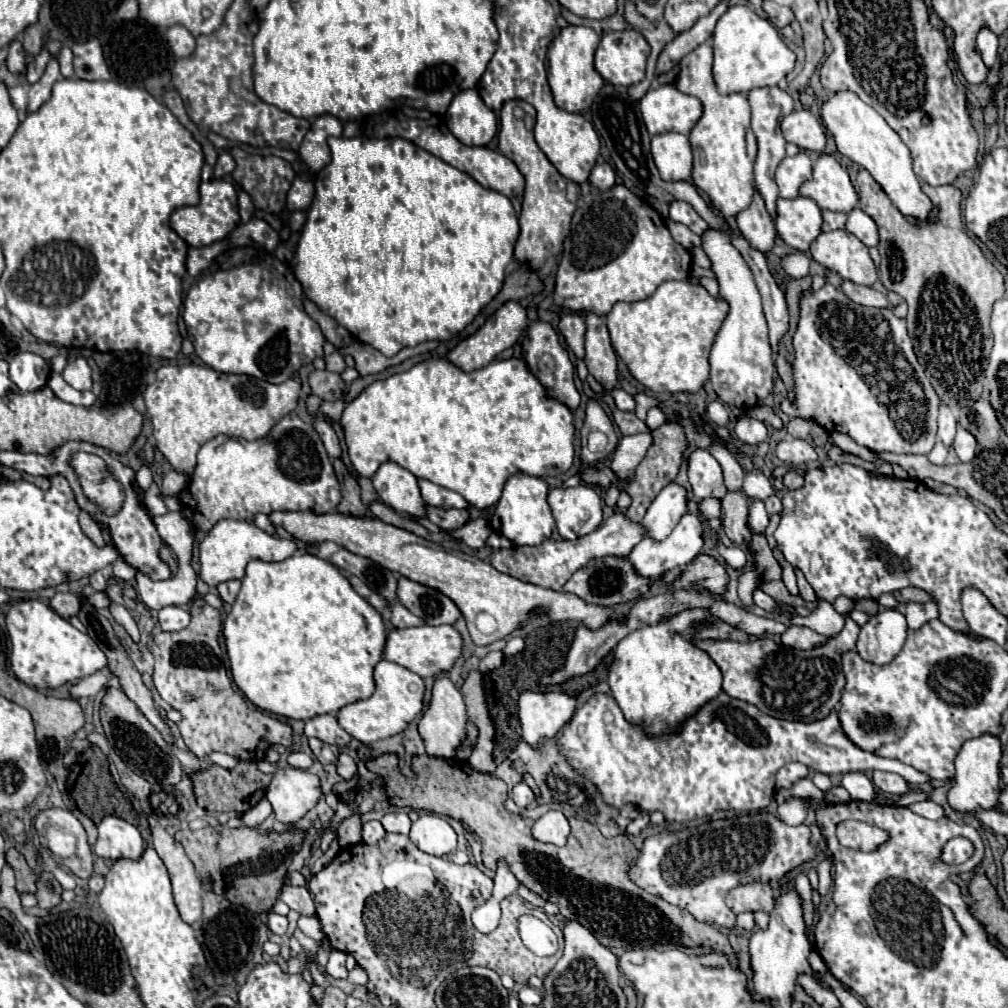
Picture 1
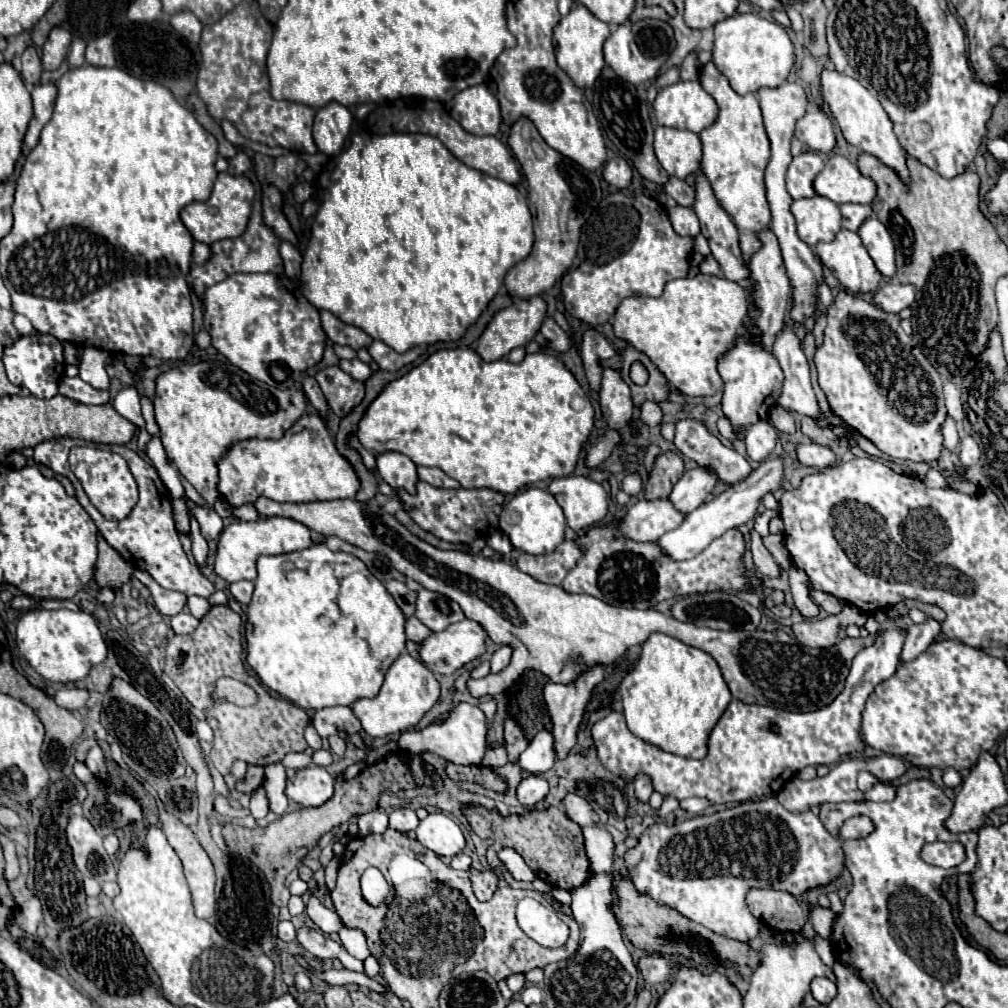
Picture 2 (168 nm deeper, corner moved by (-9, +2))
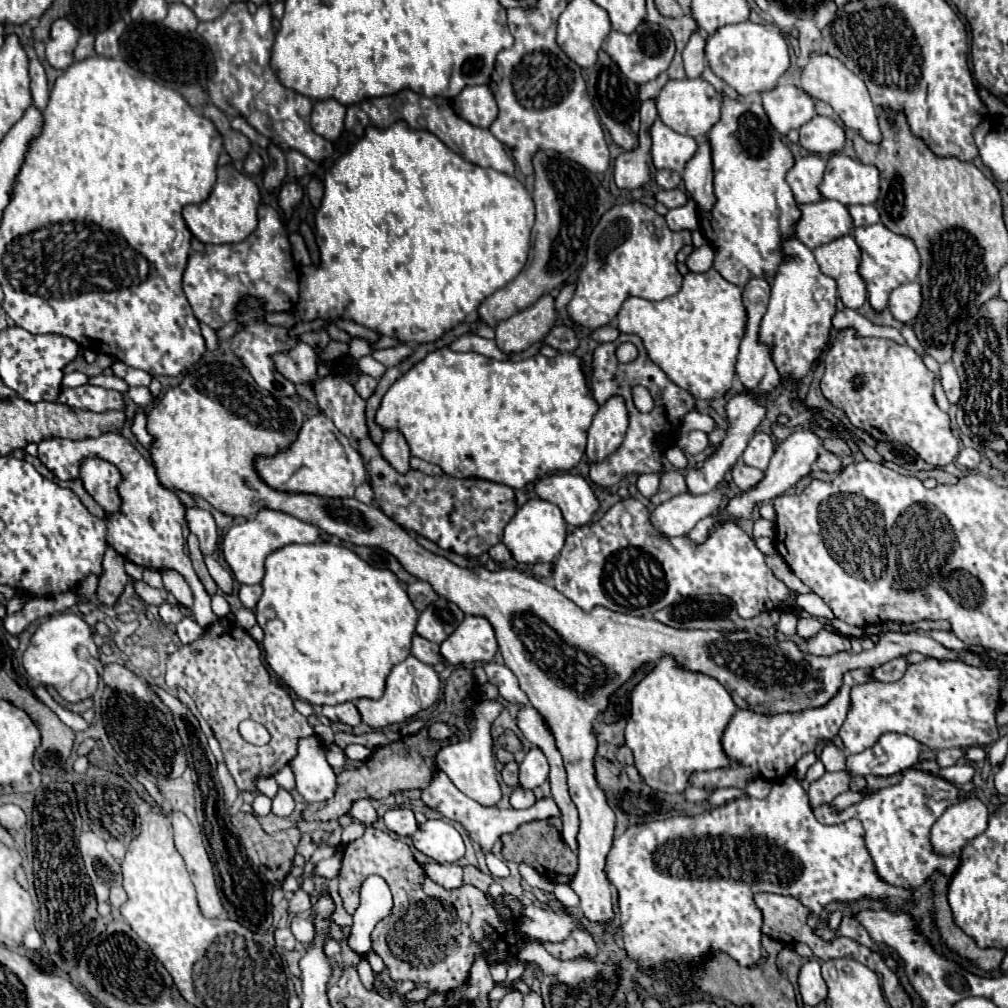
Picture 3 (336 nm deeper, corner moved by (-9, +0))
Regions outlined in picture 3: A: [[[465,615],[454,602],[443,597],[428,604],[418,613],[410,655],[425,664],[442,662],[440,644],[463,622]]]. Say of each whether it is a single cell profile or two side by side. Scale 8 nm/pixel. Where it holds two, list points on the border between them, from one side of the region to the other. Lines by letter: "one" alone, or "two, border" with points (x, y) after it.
A: two, border (416, 633), (428, 639), (439, 645)

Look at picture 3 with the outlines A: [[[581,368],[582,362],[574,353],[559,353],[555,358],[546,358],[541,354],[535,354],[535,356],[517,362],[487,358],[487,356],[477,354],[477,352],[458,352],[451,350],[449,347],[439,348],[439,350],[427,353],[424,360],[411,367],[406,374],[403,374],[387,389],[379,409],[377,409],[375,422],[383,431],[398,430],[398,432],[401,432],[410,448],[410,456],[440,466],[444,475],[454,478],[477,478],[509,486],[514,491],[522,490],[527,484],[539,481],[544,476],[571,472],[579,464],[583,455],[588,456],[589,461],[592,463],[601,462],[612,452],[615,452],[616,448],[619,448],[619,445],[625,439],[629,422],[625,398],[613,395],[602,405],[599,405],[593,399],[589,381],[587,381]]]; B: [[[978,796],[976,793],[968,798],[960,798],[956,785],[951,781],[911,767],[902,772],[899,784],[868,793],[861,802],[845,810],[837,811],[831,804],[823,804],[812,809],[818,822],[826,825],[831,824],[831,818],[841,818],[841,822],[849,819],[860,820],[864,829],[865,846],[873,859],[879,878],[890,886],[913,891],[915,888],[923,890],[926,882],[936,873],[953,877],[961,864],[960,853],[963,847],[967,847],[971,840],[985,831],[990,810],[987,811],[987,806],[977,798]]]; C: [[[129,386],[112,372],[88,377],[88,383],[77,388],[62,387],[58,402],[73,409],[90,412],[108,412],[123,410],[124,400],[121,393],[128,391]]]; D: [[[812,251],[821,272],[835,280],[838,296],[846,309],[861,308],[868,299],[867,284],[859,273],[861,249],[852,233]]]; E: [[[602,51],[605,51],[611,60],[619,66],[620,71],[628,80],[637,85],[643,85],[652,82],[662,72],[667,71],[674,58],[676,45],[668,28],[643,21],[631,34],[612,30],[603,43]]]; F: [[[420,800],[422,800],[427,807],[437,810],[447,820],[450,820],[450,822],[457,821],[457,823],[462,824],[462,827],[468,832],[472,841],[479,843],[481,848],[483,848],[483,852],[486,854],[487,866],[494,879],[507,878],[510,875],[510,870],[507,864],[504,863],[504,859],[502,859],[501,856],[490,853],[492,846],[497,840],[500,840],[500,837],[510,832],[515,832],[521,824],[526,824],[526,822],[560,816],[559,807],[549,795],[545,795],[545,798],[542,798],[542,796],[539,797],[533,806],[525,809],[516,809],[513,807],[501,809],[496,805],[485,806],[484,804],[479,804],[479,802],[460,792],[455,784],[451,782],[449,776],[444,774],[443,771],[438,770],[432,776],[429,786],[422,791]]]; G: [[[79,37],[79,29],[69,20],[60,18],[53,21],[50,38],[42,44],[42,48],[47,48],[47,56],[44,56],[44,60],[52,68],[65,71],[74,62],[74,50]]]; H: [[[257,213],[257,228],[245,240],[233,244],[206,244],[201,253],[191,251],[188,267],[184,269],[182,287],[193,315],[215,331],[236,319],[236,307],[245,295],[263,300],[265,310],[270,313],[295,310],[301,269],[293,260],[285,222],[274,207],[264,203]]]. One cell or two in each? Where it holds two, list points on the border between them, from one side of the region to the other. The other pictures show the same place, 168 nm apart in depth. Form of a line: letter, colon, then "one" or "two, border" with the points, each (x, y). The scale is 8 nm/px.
A: two, border (600, 405), (588, 427), (585, 446), (586, 454)
B: two, border (959, 797), (932, 824), (929, 834), (930, 843), (938, 853), (959, 855)
C: two, border (87, 383), (114, 389), (120, 393)
D: one
E: one
F: one
G: one
H: one

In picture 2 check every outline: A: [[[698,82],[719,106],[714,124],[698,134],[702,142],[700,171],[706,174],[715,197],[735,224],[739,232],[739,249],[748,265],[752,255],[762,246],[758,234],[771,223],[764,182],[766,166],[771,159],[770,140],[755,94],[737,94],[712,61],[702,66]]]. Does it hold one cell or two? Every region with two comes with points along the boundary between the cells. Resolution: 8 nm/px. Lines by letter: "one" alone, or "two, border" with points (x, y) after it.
A: one

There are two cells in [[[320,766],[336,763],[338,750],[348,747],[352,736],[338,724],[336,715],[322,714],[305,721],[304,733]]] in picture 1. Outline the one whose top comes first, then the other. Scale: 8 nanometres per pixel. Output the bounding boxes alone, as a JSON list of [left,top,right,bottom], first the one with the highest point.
[[303,714,353,750],[308,737,338,766]]

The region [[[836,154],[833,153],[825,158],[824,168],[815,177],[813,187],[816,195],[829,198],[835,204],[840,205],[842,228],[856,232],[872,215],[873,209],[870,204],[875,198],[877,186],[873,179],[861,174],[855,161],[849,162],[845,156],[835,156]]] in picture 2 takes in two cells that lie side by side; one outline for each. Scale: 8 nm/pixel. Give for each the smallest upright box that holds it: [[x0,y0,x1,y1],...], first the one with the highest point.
[[813,153,877,205],[840,203,873,232]]

